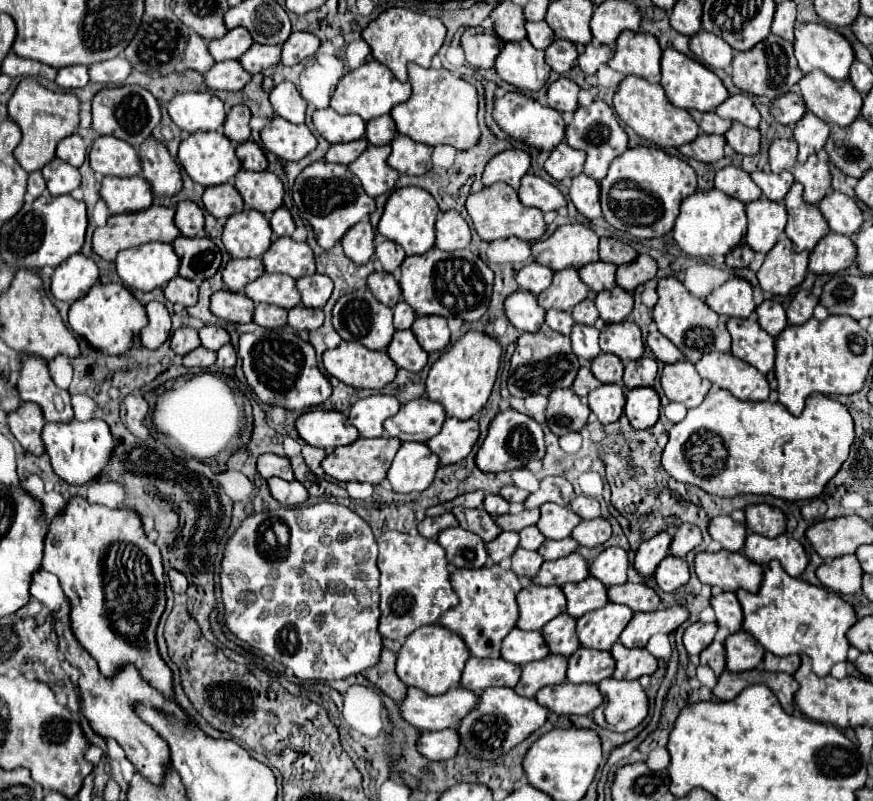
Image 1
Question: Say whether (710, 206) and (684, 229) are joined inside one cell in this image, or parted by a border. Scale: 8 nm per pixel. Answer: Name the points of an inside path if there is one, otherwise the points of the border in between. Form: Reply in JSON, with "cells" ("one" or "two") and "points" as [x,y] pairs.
{"cells":"one","points":[[701,221]]}

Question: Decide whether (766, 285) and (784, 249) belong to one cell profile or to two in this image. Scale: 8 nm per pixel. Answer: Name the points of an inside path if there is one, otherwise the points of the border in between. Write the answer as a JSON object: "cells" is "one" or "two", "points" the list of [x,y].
{"cells":"one","points":[[771,265]]}

